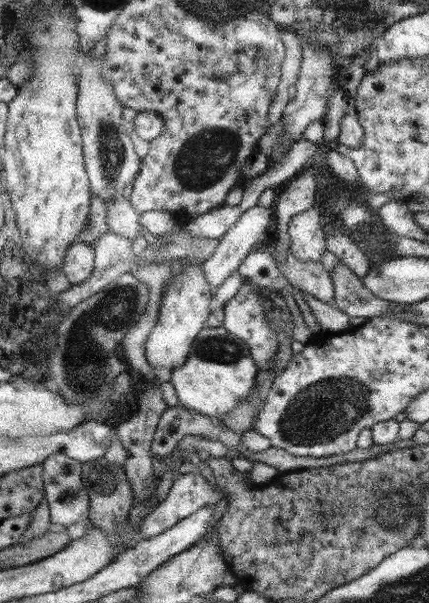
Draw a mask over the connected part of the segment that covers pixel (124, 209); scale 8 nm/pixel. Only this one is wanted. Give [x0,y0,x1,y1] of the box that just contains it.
[107,195,142,242]

